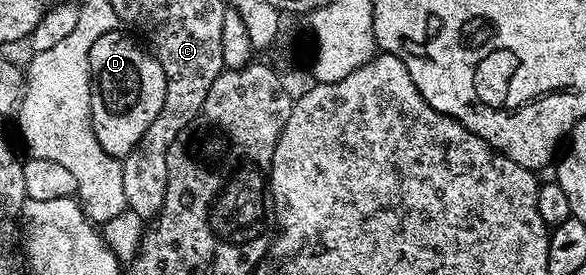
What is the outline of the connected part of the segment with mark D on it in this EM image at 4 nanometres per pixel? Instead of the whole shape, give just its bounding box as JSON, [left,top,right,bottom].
[90,30,166,158]

